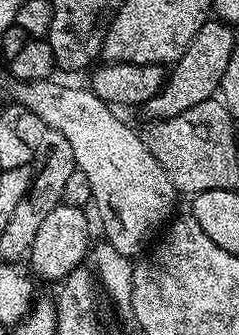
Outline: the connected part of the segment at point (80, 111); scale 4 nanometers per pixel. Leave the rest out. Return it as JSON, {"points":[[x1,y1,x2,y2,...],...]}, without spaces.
{"points":[[47,79,19,84,17,104,32,111,45,128,60,131,72,143,74,164,92,183,92,205,98,208,105,244,120,251,120,255,137,258,175,212,176,190,172,179,168,179,164,167,152,155,143,134,141,137,132,126,125,125,105,101,89,88,54,83]]}

